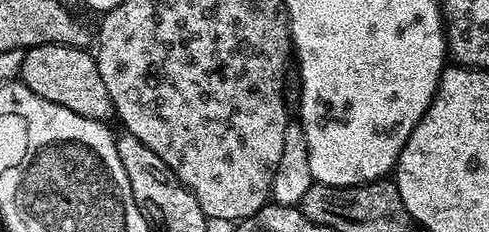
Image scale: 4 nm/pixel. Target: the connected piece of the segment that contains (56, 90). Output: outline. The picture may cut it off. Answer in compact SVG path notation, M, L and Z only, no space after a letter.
M43 44L35 45L24 52L20 80L34 94L43 99L67 107L75 114L86 118L108 120L114 109L105 81L101 77L98 60L87 49L73 48L72 45Z

